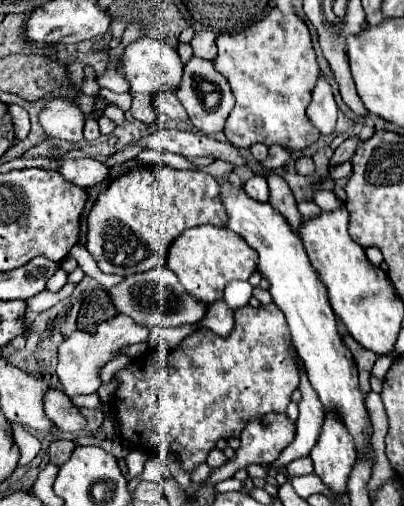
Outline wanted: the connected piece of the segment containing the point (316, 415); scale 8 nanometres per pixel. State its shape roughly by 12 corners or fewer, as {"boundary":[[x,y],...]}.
{"boundary":[[302,372],[296,438],[266,470],[280,466],[310,454],[318,442],[324,408]]}

